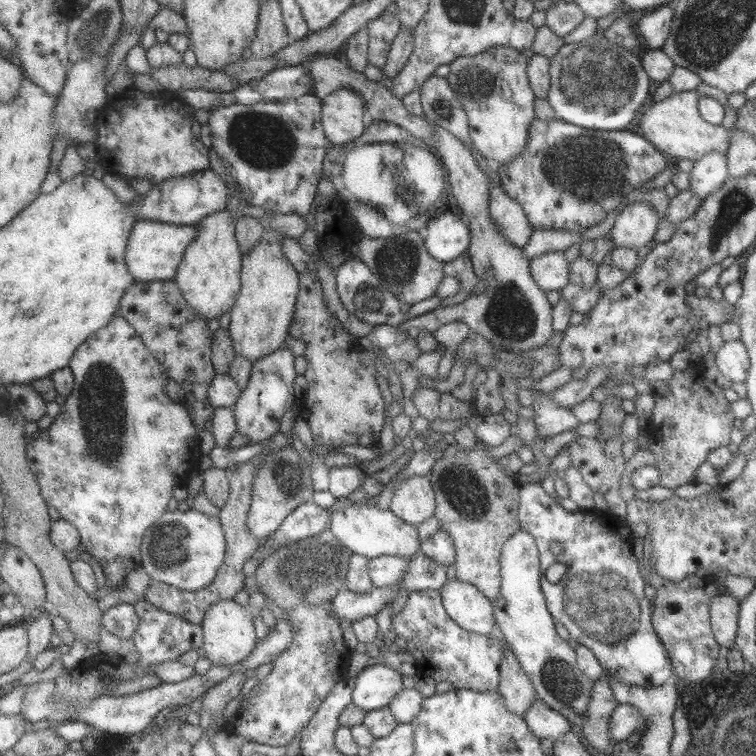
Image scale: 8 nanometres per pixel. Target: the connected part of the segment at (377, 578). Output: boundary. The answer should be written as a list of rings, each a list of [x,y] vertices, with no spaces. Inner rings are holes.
[[[382,555],[369,562],[369,575],[373,586],[395,586],[405,576],[406,569],[413,557]]]

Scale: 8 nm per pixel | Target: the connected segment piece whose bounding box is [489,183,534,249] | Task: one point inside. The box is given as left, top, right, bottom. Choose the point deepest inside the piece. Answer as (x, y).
(510, 218)

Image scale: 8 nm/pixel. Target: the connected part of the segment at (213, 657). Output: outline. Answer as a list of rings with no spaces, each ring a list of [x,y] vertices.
[[[222,600],[213,604],[207,611],[202,624],[203,648],[212,665],[234,666],[244,661],[259,643],[254,632],[252,612],[234,600]]]

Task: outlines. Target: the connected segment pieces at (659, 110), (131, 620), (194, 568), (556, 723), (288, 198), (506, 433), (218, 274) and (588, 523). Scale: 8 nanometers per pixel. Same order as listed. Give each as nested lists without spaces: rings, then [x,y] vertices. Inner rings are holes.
[[[696,89],[673,93],[658,102],[651,98],[638,116],[638,134],[647,138],[660,152],[669,156],[672,161],[684,158],[696,161],[709,152],[727,154],[733,132],[722,125],[716,126],[706,122],[699,113],[697,105],[699,98]]]
[[[126,602],[110,606],[103,612],[102,626],[118,638],[132,639],[139,625],[135,606]]]
[[[193,508],[186,512],[165,511],[143,536],[141,567],[153,580],[180,590],[197,591],[214,580],[225,559],[226,543],[219,516],[207,516]]]
[[[540,699],[533,702],[531,707],[523,714],[530,730],[540,740],[550,738],[553,741],[570,731],[572,724],[556,710],[550,708]]]
[[[305,94],[300,98],[287,98],[284,102],[260,102],[252,106],[233,103],[211,110],[207,121],[211,132],[211,147],[234,168],[237,184],[248,204],[260,206],[273,214],[294,213],[305,216],[310,212],[318,192],[318,183],[323,178],[324,157],[334,146],[326,138],[321,123],[321,101],[314,94]]]
[[[501,414],[484,417],[474,416],[466,424],[476,434],[478,443],[489,447],[498,447],[513,435],[510,432],[510,423]]]
[[[226,210],[205,216],[197,225],[199,228],[198,234],[184,251],[184,256],[180,261],[178,272],[174,278],[178,288],[182,291],[186,304],[189,304],[195,312],[208,321],[212,320],[212,318],[220,319],[222,314],[231,311],[241,289],[243,252],[240,250],[235,233],[235,224],[239,218],[238,216],[241,216],[239,212],[237,213],[237,217],[232,217]]]
[[[521,483],[520,489],[520,505],[519,505],[519,522],[521,528],[526,532],[529,532],[536,541],[537,549],[539,550],[540,559],[540,570],[542,570],[540,586],[546,599],[546,604],[550,614],[554,617],[556,622],[561,622],[567,628],[571,634],[571,638],[577,643],[587,646],[592,652],[596,659],[600,661],[600,664],[605,668],[606,673],[612,673],[618,681],[625,682],[627,685],[636,685],[643,687],[653,687],[660,686],[669,681],[673,681],[674,672],[673,666],[671,665],[670,656],[668,655],[668,650],[662,644],[660,637],[656,634],[654,630],[651,616],[653,613],[653,602],[650,601],[646,595],[644,595],[644,586],[646,586],[645,580],[642,578],[639,568],[639,561],[636,560],[635,554],[632,550],[632,545],[634,543],[633,532],[625,522],[625,518],[617,516],[616,514],[610,513],[604,510],[591,510],[591,511],[578,511],[570,513],[564,508],[560,507],[559,502],[556,502],[554,498],[542,488],[541,483]],[[552,542],[557,542],[562,545],[560,554],[556,555],[550,551],[550,546]]]

